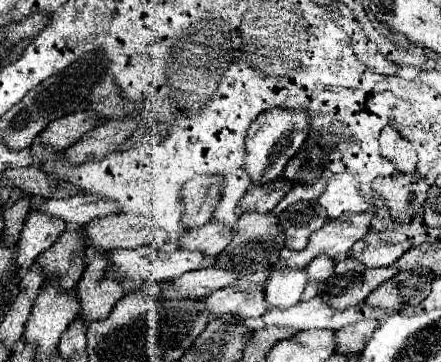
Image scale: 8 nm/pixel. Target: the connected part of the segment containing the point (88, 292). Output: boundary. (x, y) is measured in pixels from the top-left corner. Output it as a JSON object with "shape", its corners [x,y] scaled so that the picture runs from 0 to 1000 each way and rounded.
{"shape":[[[213,691],[200,707],[195,746],[168,796],[181,840],[177,878],[186,878],[190,895],[245,878],[254,845],[281,818],[277,779],[263,779],[236,762],[236,746],[240,746],[236,702],[240,696]]]}

